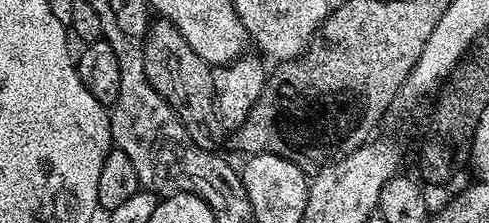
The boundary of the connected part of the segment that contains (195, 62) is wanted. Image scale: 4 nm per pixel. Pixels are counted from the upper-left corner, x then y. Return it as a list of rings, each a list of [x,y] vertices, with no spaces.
[[[165,19],[151,20],[146,30],[144,44],[144,75],[148,75],[148,83],[172,107],[172,111],[180,119],[184,131],[196,143],[196,147],[211,151],[219,148],[224,128],[219,120],[219,109],[215,101],[214,75],[211,66],[206,64],[192,47],[188,47],[188,39],[180,35],[180,31],[172,22]]]

